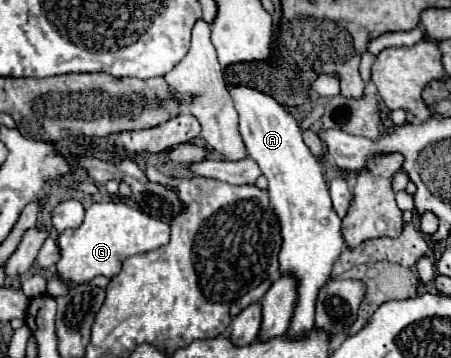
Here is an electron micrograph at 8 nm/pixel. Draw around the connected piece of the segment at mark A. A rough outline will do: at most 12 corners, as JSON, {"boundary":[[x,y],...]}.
{"boundary":[[230,89],[248,155],[282,225],[280,271],[298,277],[288,327],[314,303],[344,235],[318,159],[272,97]]}

